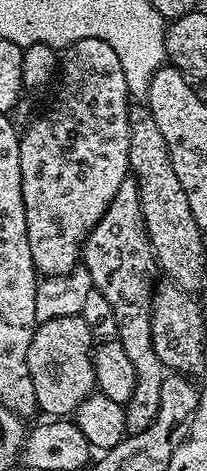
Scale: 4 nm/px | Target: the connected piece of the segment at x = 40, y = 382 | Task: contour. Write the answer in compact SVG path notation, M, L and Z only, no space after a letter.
M80 315L38 323L31 346L27 346L27 370L35 386L38 409L46 412L46 417L72 417L78 406L95 392L94 347L94 334Z

